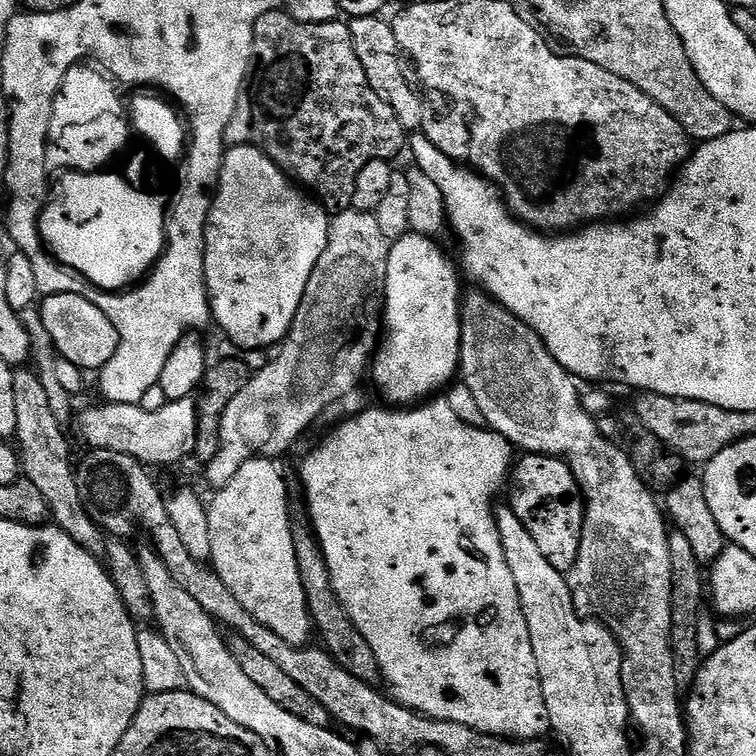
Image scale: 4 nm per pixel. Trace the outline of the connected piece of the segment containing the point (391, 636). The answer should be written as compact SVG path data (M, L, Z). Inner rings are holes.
M424 402L419 405L420 412L412 406L404 406L399 410L393 410L391 407L384 407L383 412L360 412L357 416L352 416L349 420L344 420L308 457L304 460L304 465L300 468L300 480L304 483L304 496L308 506L308 519L312 530L315 532L318 542L322 546L322 554L326 558L326 566L330 570L330 582L336 591L336 597L340 600L340 605L346 610L346 614L358 626L362 638L370 646L370 650L376 659L376 666L381 677L388 679L391 695L399 704L405 704L407 708L412 708L416 712L421 712L424 716L429 716L435 720L445 720L446 722L462 722L462 726L470 726L474 730L484 732L487 736L503 736L513 740L536 740L544 738L550 732L550 714L546 714L546 698L542 698L542 682L538 674L538 658L534 658L534 646L530 642L530 626L526 626L526 614L522 614L522 602L518 594L518 586L514 586L514 574L510 574L510 566L506 566L506 554L502 554L502 538L498 536L498 526L494 522L494 503L492 499L496 496L496 491L500 488L500 483L505 483L510 469L514 464L514 446L504 436L499 436L497 432L485 428L475 428L462 421L448 403L431 405L430 402Z

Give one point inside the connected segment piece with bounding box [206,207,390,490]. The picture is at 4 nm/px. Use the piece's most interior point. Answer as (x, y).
(333, 340)

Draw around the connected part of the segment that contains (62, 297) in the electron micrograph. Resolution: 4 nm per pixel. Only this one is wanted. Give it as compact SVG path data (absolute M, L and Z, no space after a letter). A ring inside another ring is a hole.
M53 292L45 295L43 299L44 301L38 305L42 326L46 326L46 334L50 334L52 345L56 347L56 354L59 359L74 362L74 366L85 370L91 370L91 368L99 370L106 366L106 362L110 362L110 358L114 358L120 345L120 335L114 322L110 322L110 318L101 308L94 306L94 302L69 292Z

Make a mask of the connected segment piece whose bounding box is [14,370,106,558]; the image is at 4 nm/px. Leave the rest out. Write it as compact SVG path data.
M28 370L17 371L14 378L14 404L18 409L14 440L18 445L23 479L34 482L34 486L42 490L42 498L46 498L55 527L61 528L67 536L74 538L74 542L78 542L78 546L93 556L103 557L106 552L106 533L90 518L84 505L76 477L77 465L74 460L72 464L72 448L64 437L65 429L58 418L54 418L54 410L50 410L50 401L46 398L46 390L42 390L39 375L35 371L24 371Z

